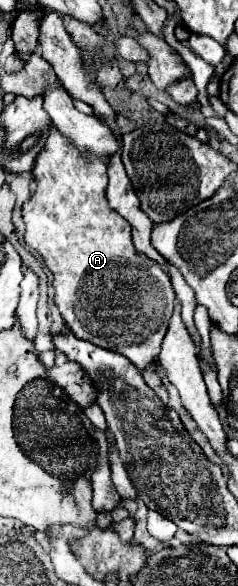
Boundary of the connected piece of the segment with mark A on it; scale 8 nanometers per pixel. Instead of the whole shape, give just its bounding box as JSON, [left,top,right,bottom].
[23,128,175,370]

